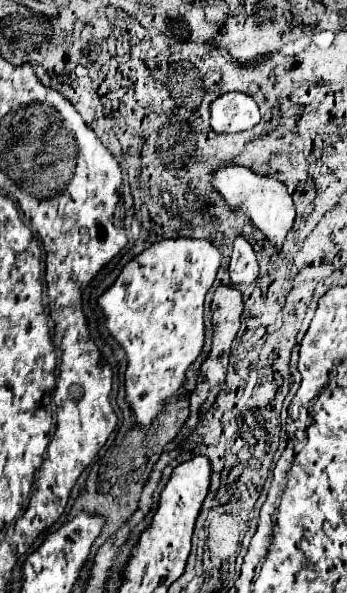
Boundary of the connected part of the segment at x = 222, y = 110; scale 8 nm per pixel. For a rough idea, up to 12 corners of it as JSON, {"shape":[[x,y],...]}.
{"shape":[[226,92],[212,106],[214,132],[234,134],[260,122],[258,104]]}

